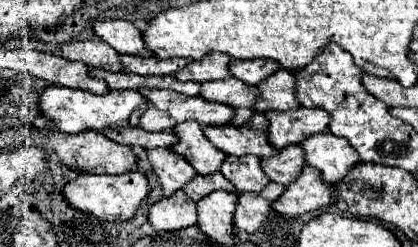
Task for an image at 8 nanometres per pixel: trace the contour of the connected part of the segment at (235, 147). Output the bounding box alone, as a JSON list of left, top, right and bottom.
[205,114,277,158]

